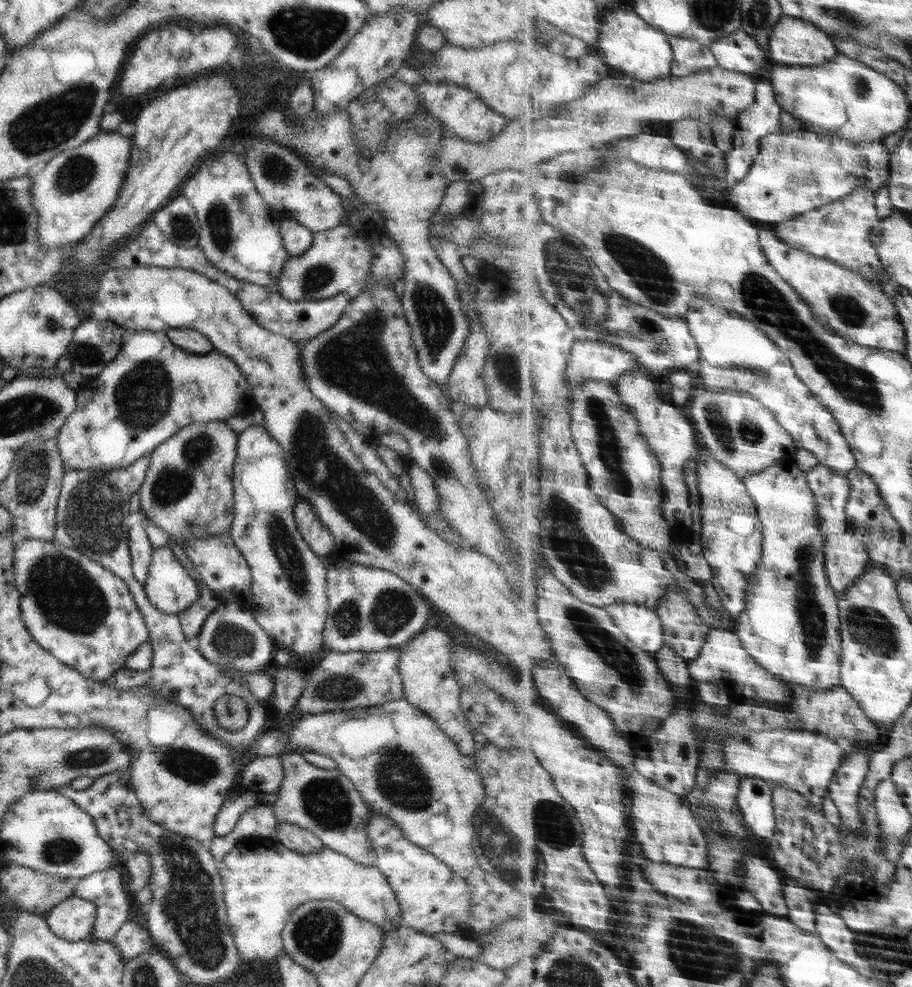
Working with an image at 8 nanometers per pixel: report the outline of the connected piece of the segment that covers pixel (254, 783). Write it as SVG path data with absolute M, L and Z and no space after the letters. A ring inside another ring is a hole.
M276 755L254 757L240 772L242 786L254 794L270 794L279 790L284 778L282 762Z

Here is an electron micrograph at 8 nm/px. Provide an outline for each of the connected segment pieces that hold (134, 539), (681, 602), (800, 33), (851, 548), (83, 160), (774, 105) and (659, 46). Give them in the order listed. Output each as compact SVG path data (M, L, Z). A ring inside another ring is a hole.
M134 518L130 523L128 547L130 547L134 578L143 585L148 578L148 568L151 566L154 548L150 544L146 530L144 530L144 524L138 518Z
M678 584L670 586L668 594L658 604L657 613L663 620L667 644L687 661L698 660L712 628L698 614L688 592Z
M784 16L776 25L770 56L780 64L826 66L840 55L832 35L812 22Z
M849 532L828 535L826 551L828 579L839 598L846 598L848 588L868 572L868 564L873 561L871 552L866 542Z
M100 131L84 144L64 150L42 168L30 172L32 205L39 215L38 241L42 247L62 247L84 239L116 204L130 166L132 139L118 131Z
M760 82L756 104L752 104L748 110L738 114L734 118L736 127L734 150L727 151L728 172L736 182L744 180L755 166L756 159L761 151L761 142L764 137L774 134L781 129L784 107L780 105L772 82Z
M634 8L605 12L598 45L603 50L607 63L614 68L615 72L646 82L673 76L675 50L670 42L670 35L646 22Z

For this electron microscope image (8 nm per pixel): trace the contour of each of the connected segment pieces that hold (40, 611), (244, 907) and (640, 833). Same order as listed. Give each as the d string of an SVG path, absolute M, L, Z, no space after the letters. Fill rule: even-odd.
M17 539L15 547L13 568L15 585L22 600L20 615L32 638L60 662L86 678L103 682L125 668L126 660L140 644L148 643L150 631L124 579L78 550L64 547L54 540Z
M267 838L241 840L218 864L224 903L231 927L231 934L242 960L272 960L283 955L283 941L280 939L289 915L301 904L314 900L332 900L340 902L355 916L362 920L374 922L385 932L394 931L403 924L397 895L388 884L384 874L376 866L364 866L354 862L344 854L324 846L308 854L300 854L286 848L280 841Z
M637 770L627 771L630 808L633 817L634 836L644 845L644 853L652 861L665 863L668 844L684 844L688 848L690 868L709 868L709 846L705 832L691 810L688 796L679 795L660 786Z

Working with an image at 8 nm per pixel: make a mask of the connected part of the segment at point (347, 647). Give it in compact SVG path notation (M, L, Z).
M343 557L326 565L328 616L323 640L327 650L374 653L402 647L427 628L430 606L422 595L399 575L368 568Z

